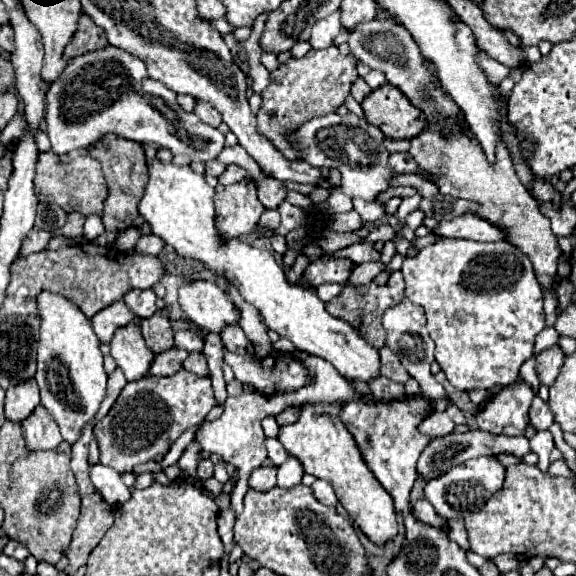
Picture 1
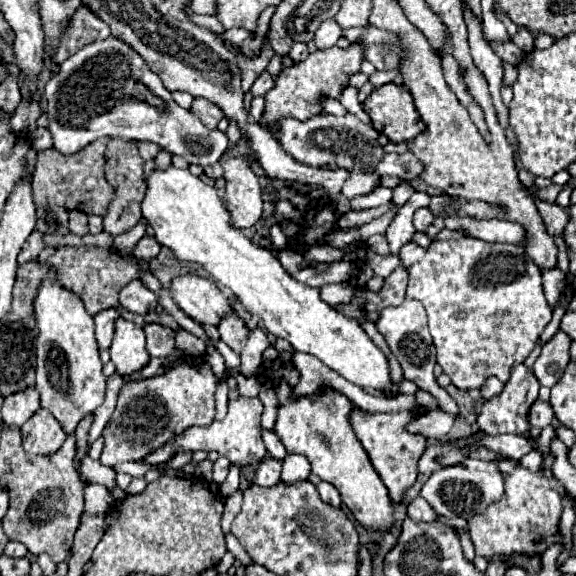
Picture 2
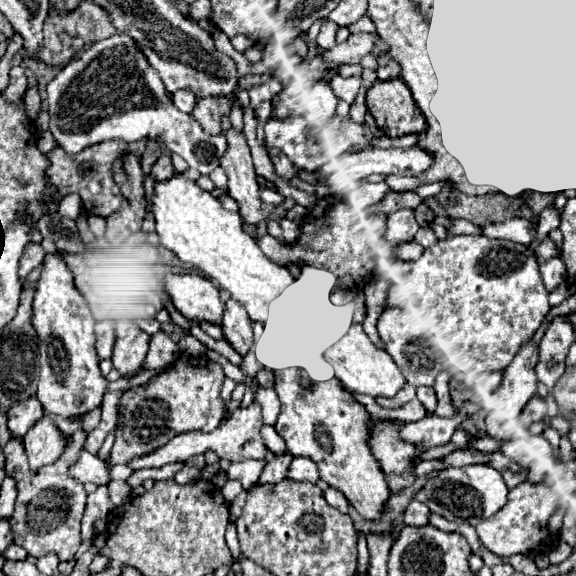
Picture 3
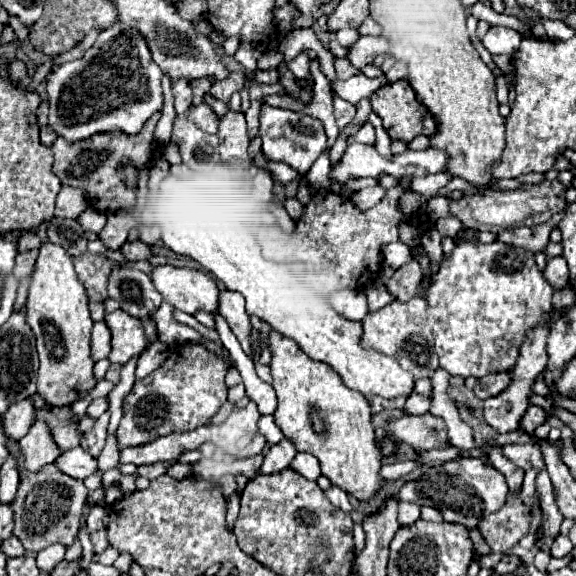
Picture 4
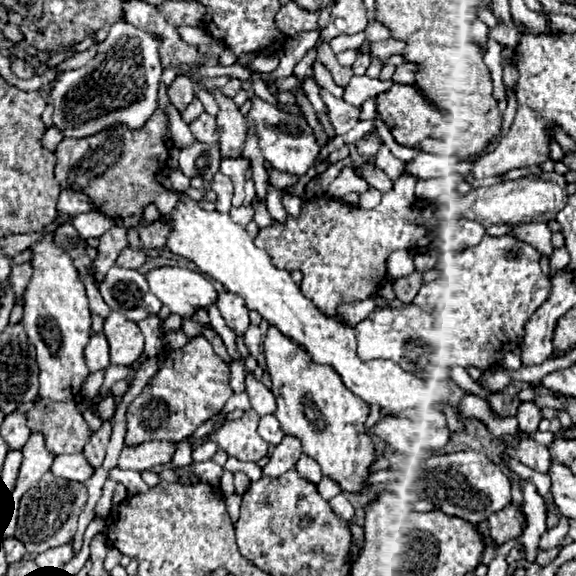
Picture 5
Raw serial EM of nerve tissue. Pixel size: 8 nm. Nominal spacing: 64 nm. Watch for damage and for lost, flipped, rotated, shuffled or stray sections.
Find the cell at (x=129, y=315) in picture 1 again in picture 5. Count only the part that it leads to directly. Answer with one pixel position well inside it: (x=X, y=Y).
(x=98, y=354)

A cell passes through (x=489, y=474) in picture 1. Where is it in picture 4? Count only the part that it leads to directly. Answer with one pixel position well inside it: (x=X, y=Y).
(x=463, y=491)

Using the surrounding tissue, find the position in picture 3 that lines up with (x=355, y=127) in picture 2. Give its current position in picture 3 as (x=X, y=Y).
(x=352, y=123)

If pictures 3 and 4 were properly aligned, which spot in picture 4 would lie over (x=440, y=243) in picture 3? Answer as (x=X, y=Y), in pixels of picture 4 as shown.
(x=442, y=247)

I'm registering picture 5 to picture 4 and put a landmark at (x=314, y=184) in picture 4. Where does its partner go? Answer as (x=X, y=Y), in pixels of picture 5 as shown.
(x=314, y=189)

